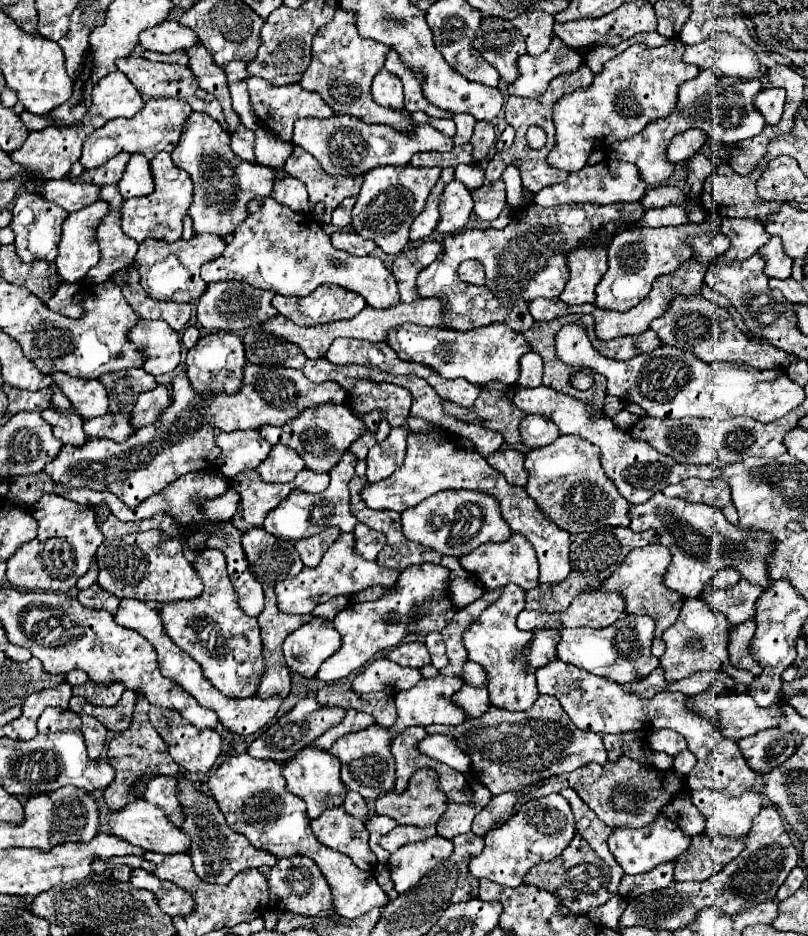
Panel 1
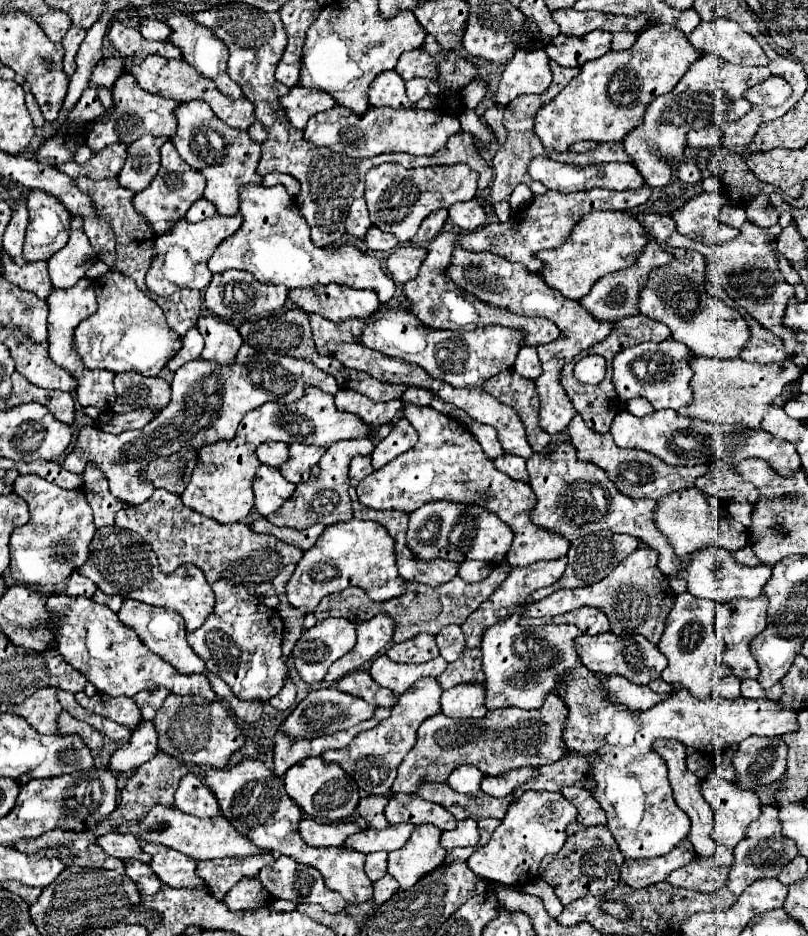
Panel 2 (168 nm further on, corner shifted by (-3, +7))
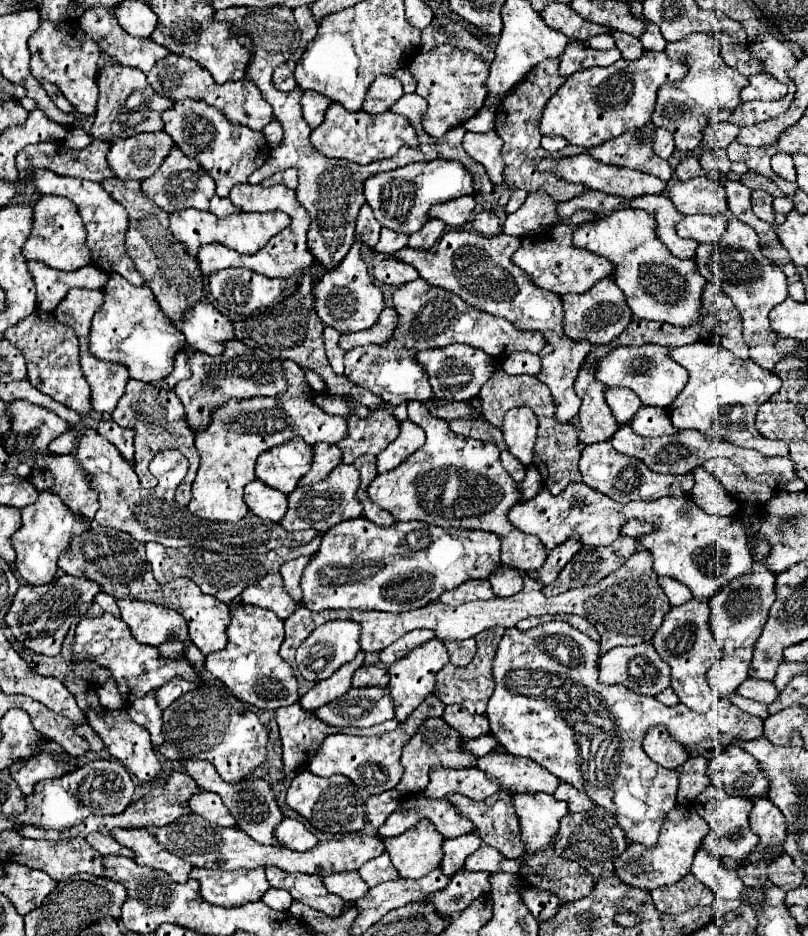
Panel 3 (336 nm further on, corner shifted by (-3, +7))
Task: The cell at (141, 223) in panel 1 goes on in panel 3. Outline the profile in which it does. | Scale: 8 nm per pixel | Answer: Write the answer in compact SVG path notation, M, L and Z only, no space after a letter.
M174 147L168 157L164 159L164 163L160 165L160 169L148 177L146 181L142 181L142 191L146 193L146 197L156 203L158 207L162 207L166 213L174 213L180 209L188 209L194 207L198 211L206 211L208 203L214 195L214 179L200 167L200 163L196 159L188 159L178 147Z

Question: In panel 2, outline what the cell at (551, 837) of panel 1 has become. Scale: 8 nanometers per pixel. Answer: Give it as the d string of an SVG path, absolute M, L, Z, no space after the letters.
M524 791L520 799L510 803L504 821L494 831L488 845L478 847L466 863L478 877L488 881L500 881L506 885L530 883L538 875L540 861L562 849L566 841L566 827L576 821L576 813L576 807L560 793Z

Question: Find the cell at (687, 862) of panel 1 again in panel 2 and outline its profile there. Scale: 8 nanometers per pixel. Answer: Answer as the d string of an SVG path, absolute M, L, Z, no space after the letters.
M720 847L718 855L714 859L704 859L700 855L694 857L692 863L688 863L682 869L672 871L672 875L666 879L672 887L682 889L694 889L700 893L714 893L722 887L726 887L726 879L730 873L732 863L724 863L724 859L730 859L730 849Z

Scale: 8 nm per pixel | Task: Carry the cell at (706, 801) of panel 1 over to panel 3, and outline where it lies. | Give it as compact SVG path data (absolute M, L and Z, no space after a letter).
M708 785L696 797L694 809L710 825L710 831L702 841L702 847L708 849L712 855L718 855L718 859L734 857L734 859L742 861L750 853L750 849L758 843L758 835L754 835L748 825L748 815L752 811L752 801L748 797L732 797L732 795L724 793L720 787Z

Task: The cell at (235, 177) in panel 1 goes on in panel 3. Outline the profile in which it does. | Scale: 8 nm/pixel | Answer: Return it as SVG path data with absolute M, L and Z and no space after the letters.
M182 99L174 103L172 109L162 113L164 131L174 139L176 147L190 159L196 159L208 175L216 181L216 195L228 197L230 189L240 183L248 181L248 177L264 165L268 159L270 147L262 135L262 131L252 131L244 125L230 123L216 107L210 107L204 101L190 101Z

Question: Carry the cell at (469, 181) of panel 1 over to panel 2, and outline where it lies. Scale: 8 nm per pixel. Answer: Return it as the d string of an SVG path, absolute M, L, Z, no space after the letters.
M384 163L374 167L366 175L366 193L364 199L368 203L372 223L392 233L400 243L410 241L422 221L440 207L452 207L460 201L470 201L476 195L478 173L466 165L432 165L420 169L404 169L396 163Z

